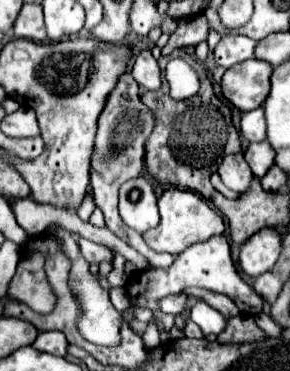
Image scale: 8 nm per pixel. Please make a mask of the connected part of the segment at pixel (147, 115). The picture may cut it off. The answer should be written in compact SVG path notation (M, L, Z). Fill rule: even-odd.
M126 70L118 78L114 92L120 102L106 102L104 112L100 114L100 120L98 120L96 146L94 146L94 154L92 154L92 162L90 162L90 188L92 188L92 192L96 192L96 206L104 212L108 230L112 230L128 246L138 250L138 254L142 254L150 266L154 266L154 262L156 262L156 266L170 266L174 258L170 254L156 254L154 250L150 250L146 246L146 242L142 240L142 236L138 232L134 232L132 228L128 228L118 214L118 190L124 182L128 182L130 178L136 178L142 170L144 142L154 128L154 116L146 106L142 106L140 96L138 96L140 88L138 88L136 80L132 78L130 70Z

